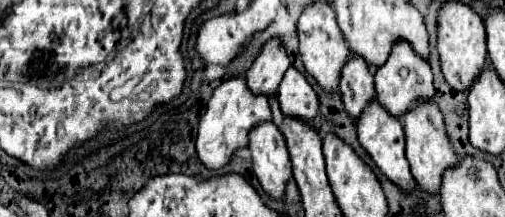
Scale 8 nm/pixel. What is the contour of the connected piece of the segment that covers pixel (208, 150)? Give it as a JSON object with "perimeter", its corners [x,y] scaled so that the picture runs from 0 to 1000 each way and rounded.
{"perimeter":[[[469,346],[450,373],[438,373],[434,401],[422,410],[418,456],[406,484],[406,521],[398,530],[394,558],[394,613],[390,613],[390,714],[398,751],[414,779],[434,779],[442,770],[461,696],[469,677],[489,668],[489,622],[493,604],[513,567],[513,558],[533,558],[537,548],[537,502],[533,502],[533,456],[525,438],[505,438],[489,382],[485,355]]]}

